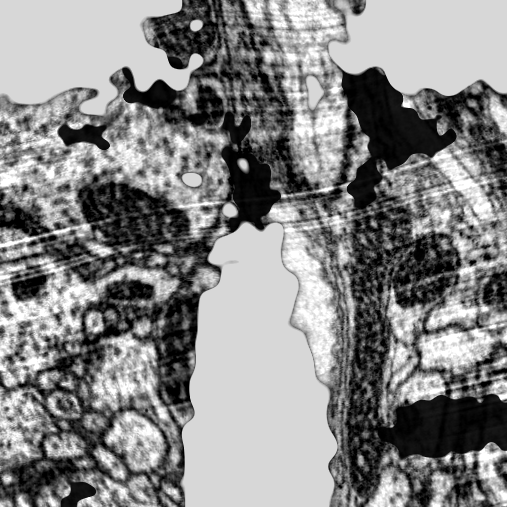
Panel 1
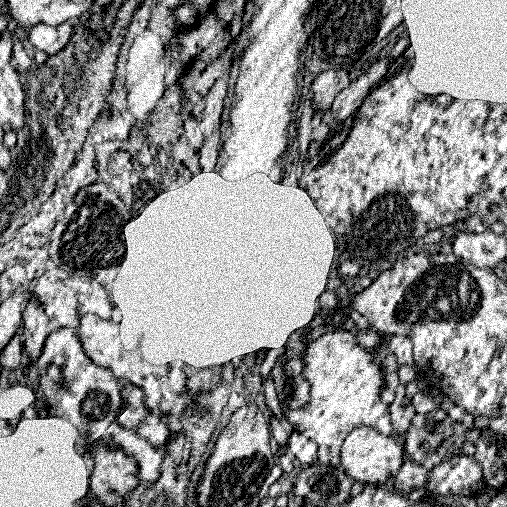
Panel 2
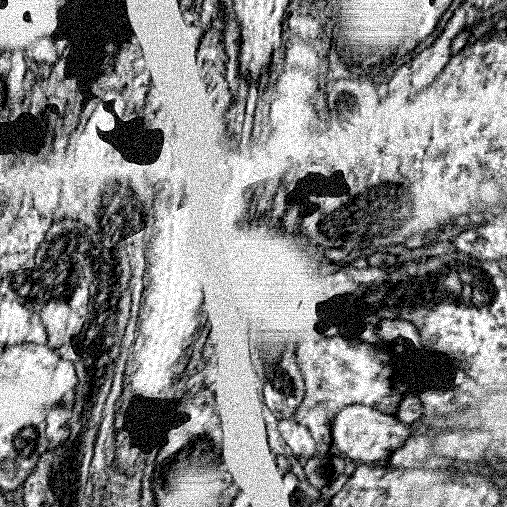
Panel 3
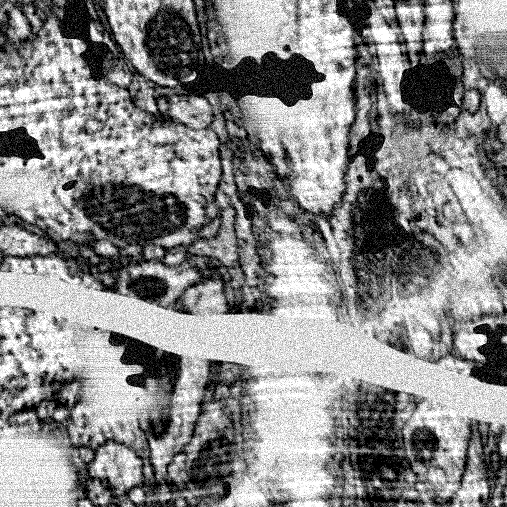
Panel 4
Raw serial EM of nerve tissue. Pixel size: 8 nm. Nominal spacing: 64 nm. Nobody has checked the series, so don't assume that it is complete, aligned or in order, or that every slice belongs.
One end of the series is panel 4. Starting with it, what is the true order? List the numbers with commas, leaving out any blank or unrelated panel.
4, 1, 3, 2

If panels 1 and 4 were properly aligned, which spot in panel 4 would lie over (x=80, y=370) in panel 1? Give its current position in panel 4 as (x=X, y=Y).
(x=75, y=399)

